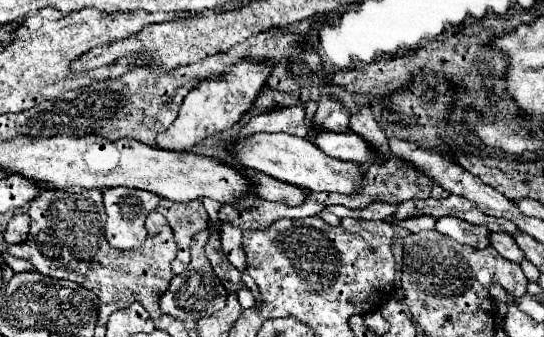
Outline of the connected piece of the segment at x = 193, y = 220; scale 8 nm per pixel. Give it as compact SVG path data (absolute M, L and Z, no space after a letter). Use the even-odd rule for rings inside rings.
M163 198L157 206L157 212L169 220L173 234L177 238L179 252L177 252L177 258L173 260L171 268L175 274L181 274L189 264L189 242L191 242L191 238L197 232L201 232L201 228L209 226L207 210L203 208L201 200L179 204L179 202L171 202L171 200Z

